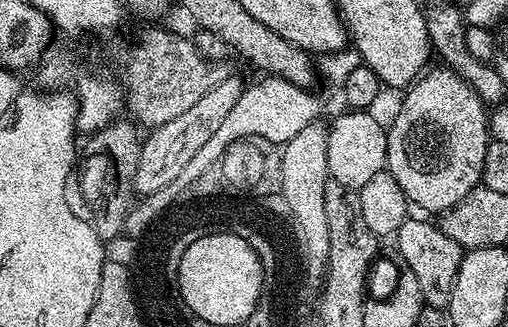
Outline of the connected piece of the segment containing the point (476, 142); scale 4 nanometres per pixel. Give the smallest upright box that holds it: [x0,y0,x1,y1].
[387,67,489,215]

